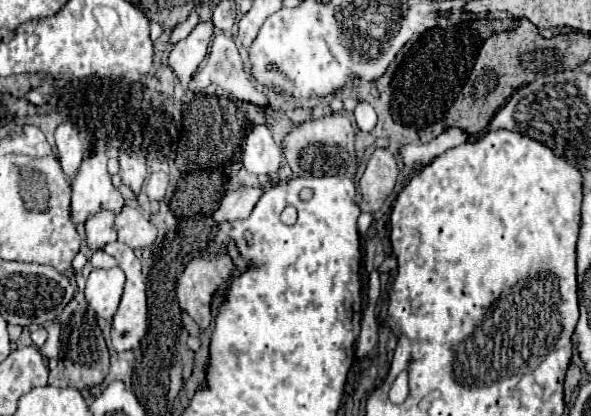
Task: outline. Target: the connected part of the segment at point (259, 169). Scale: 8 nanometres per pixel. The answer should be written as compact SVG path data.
M255 126L245 138L243 168L257 176L273 176L281 166L281 150L267 126Z

